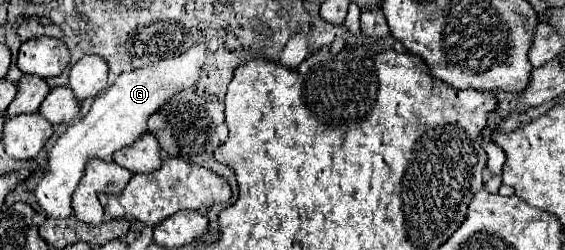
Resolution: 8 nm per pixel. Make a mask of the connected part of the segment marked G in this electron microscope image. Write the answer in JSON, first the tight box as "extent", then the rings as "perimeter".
{"extent":[35,44,207,218],"perimeter":[[[193,44],[189,50],[175,54],[171,58],[163,58],[159,62],[141,66],[131,72],[123,72],[111,88],[99,94],[81,120],[73,122],[65,134],[55,142],[49,150],[49,168],[43,180],[35,190],[35,198],[39,206],[45,210],[47,218],[69,218],[71,216],[71,196],[75,186],[79,184],[85,164],[93,158],[101,158],[105,162],[113,160],[117,150],[129,148],[137,138],[147,132],[147,120],[177,92],[191,88],[199,80],[199,72],[205,64],[207,46]]]}

